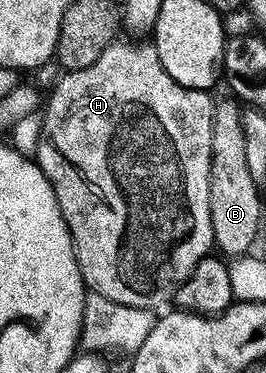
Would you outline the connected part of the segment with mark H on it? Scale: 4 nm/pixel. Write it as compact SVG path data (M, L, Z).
M124 37L112 42L92 65L79 71L66 71L53 84L44 103L42 116L42 136L38 142L36 162L39 169L48 177L60 205L60 213L70 230L74 242L76 261L80 265L82 280L90 291L108 297L129 307L158 309L161 303L175 298L178 290L188 281L201 259L211 254L215 246L212 213L209 212L209 183L212 173L212 131L215 100L210 91L188 89L168 77L168 69L160 61L153 42L129 43Z

